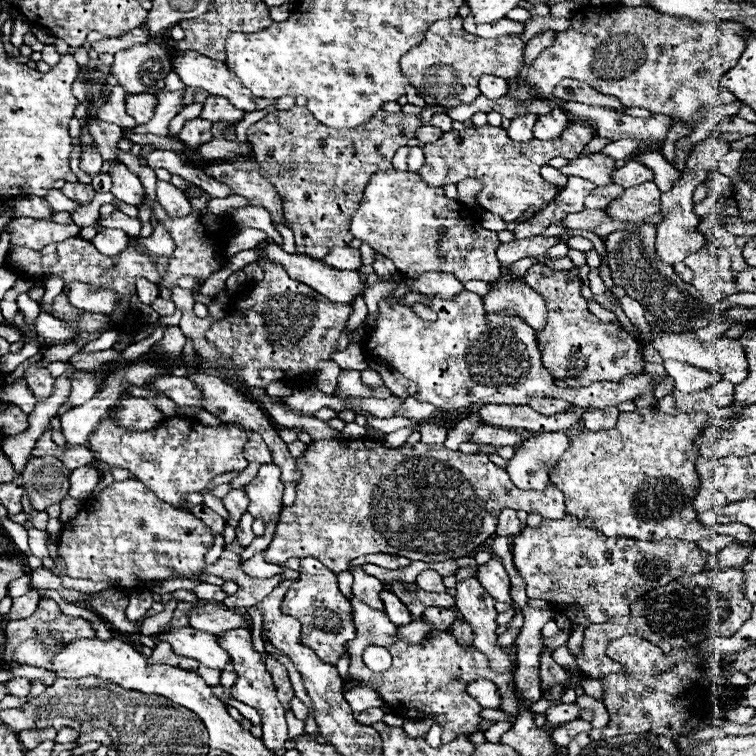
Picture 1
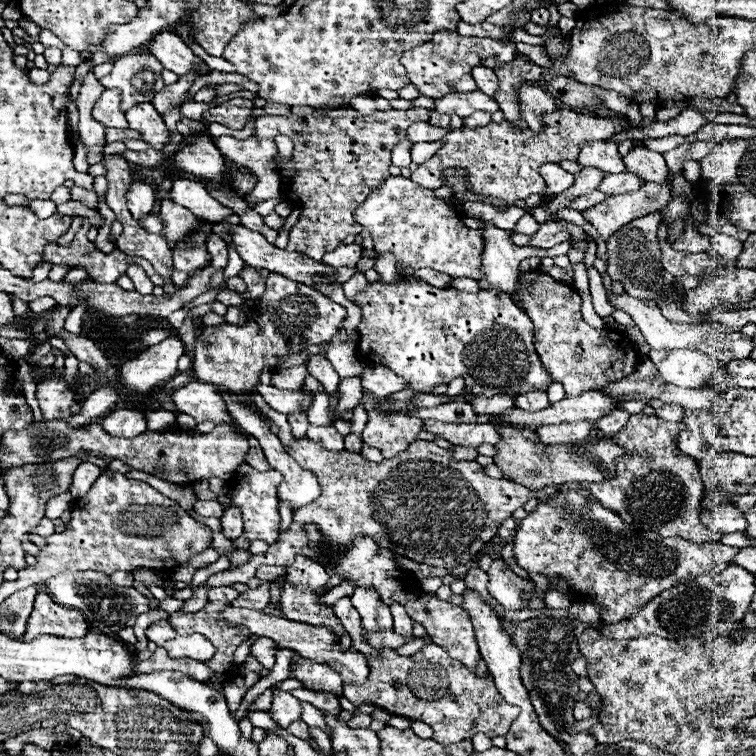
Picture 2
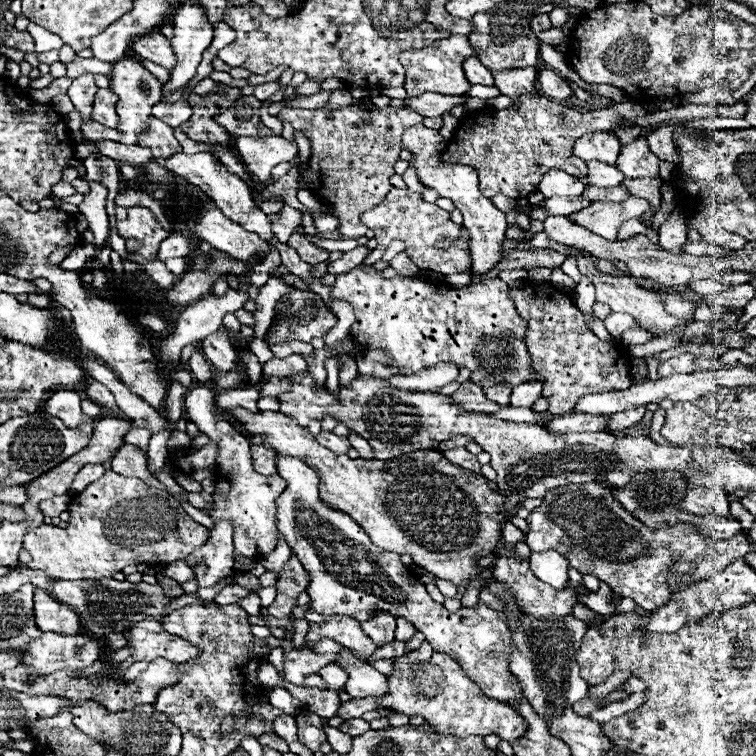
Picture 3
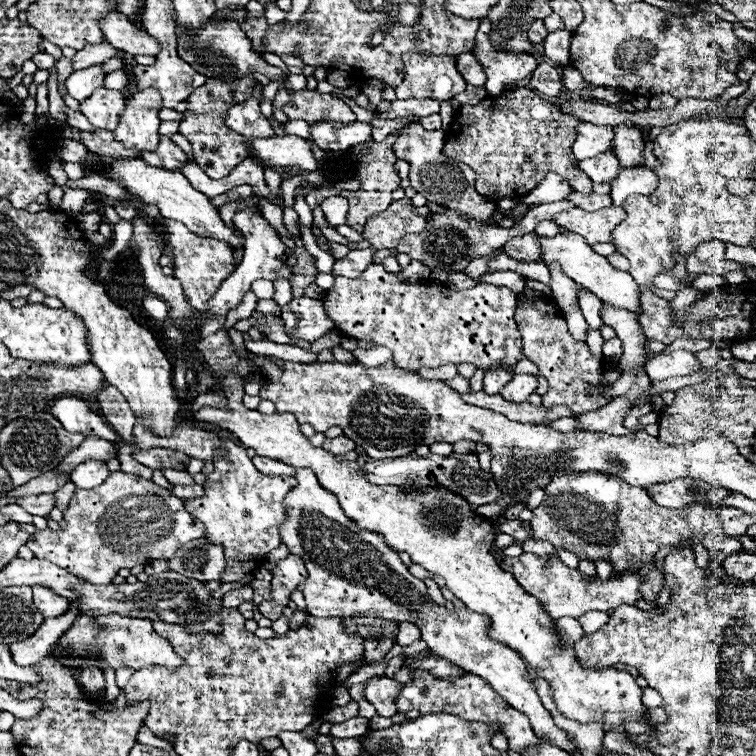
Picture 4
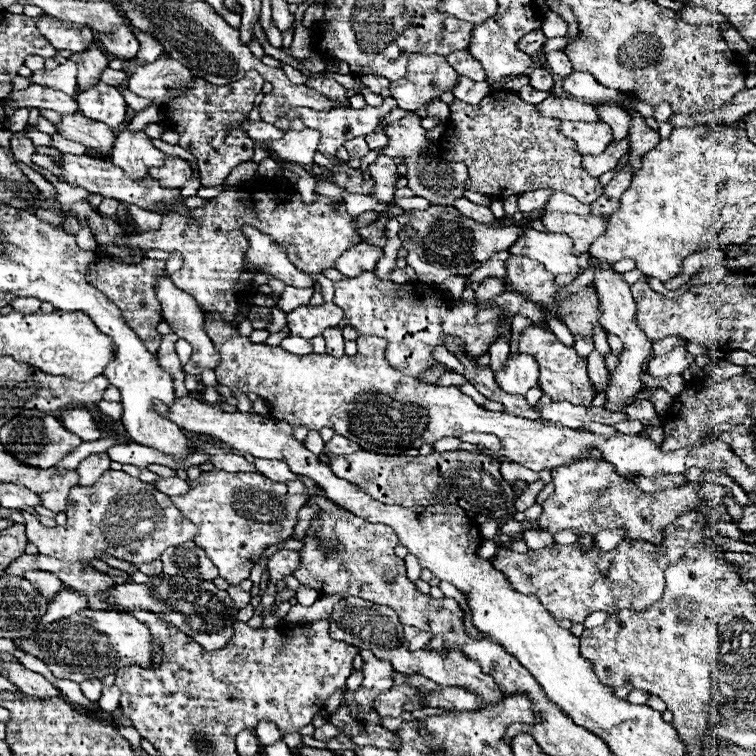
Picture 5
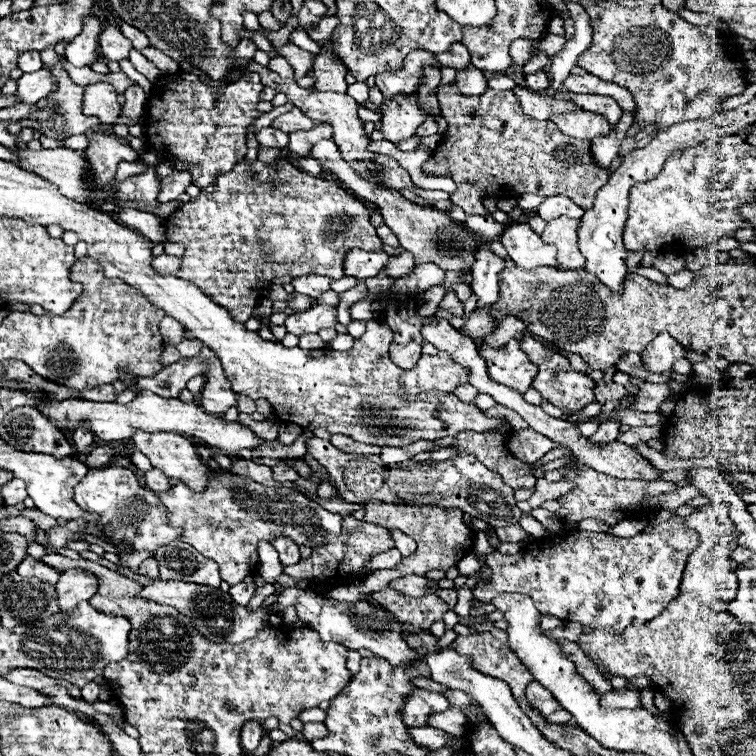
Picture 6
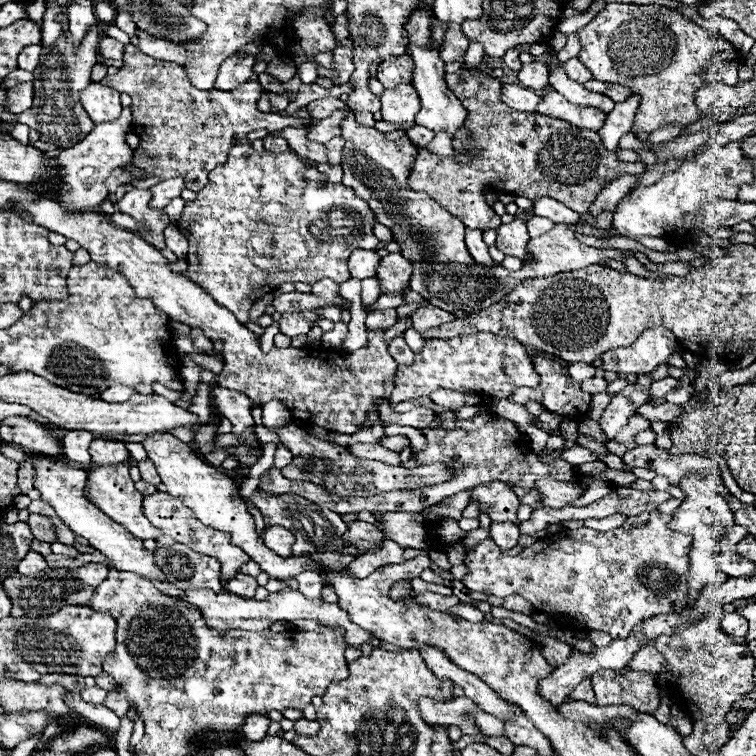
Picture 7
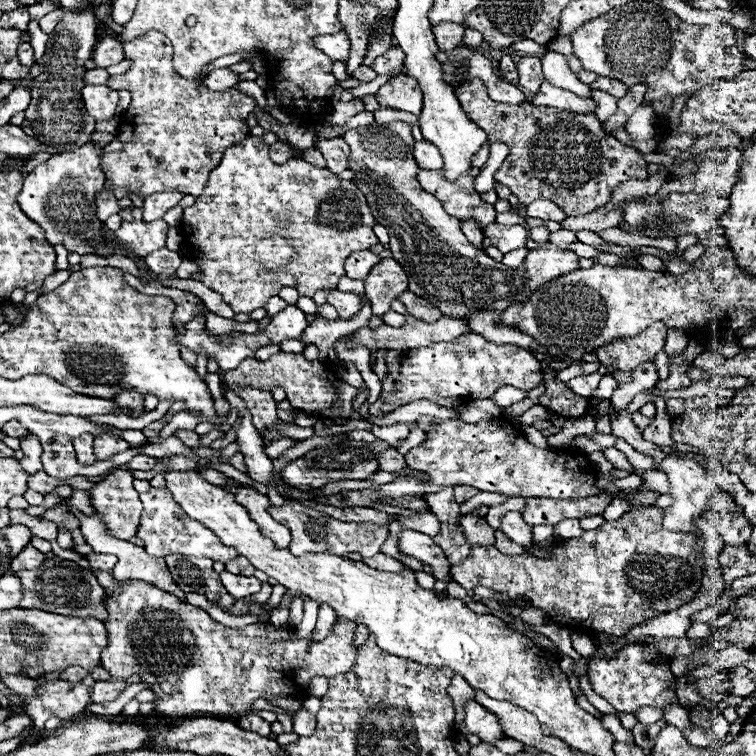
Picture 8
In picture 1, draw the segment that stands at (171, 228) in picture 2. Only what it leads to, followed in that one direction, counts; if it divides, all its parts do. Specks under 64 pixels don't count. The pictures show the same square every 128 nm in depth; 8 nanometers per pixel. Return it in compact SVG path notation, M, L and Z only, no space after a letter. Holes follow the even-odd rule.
M160 182L156 184L156 200L160 202L160 206L166 210L166 214L170 218L182 218L186 214L192 214L192 206L186 200L186 196L170 182ZM158 224L158 226L154 228L154 234L152 234L150 238L142 238L140 242L142 242L142 246L146 246L146 250L152 252L152 254L170 256L172 250L174 250L174 240L168 238L168 230L166 230L162 224Z

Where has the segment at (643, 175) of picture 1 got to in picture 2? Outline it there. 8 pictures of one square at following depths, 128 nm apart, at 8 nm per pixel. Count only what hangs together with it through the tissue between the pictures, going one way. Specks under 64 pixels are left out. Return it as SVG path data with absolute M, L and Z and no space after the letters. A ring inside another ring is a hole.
M620 172L620 174L608 174L604 178L604 182L600 182L598 190L604 194L628 194L634 192L642 186L642 180L636 178L636 174L628 174L628 172Z

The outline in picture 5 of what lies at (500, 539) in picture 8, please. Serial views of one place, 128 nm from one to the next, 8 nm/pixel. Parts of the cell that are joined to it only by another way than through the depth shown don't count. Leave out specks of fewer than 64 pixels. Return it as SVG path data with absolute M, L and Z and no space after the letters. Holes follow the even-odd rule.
M508 520L508 522L504 522L500 526L500 532L506 534L506 536L510 536L510 538L520 538L522 532L524 532L524 524L518 522L518 520Z

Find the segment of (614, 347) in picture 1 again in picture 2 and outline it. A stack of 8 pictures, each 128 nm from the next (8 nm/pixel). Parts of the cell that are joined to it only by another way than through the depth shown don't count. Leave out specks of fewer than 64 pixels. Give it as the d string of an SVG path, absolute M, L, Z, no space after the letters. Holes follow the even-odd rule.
M526 272L520 274L520 292L516 300L522 304L530 320L534 322L534 346L552 382L560 382L568 398L576 394L604 388L616 380L626 378L636 370L638 352L626 340L624 348L612 342L606 330L590 328L580 314L580 296L548 274Z

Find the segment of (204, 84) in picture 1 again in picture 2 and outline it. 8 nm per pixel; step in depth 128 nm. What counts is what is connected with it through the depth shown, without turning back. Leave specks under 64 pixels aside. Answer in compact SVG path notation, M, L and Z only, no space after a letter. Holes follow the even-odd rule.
M170 32L156 34L156 38L148 42L148 52L154 54L166 70L172 70L178 76L188 74L194 64L198 72L208 70L208 66L198 56L194 56L194 52L176 34Z

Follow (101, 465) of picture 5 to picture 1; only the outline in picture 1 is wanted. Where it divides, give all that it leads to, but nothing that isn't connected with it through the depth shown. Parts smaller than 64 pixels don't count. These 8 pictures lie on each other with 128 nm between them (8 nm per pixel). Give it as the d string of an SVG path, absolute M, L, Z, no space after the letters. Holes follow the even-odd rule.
M92 464L76 468L76 470L72 470L72 476L70 476L68 494L76 500L82 500L98 486L98 482L100 482L100 474Z

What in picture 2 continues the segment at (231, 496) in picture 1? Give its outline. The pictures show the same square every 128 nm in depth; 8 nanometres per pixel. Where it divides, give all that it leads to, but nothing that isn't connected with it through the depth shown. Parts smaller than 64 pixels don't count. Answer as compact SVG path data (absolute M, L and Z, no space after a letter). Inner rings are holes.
M226 508L224 516L220 518L220 524L222 524L222 534L226 538L230 538L230 540L236 540L242 534L242 516L240 516L240 510Z

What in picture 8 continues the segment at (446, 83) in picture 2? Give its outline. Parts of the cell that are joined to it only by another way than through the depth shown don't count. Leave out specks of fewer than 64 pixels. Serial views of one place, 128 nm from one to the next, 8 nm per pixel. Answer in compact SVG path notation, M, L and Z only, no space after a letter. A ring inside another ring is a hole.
M390 46L382 56L378 56L372 64L372 68L378 74L386 74L392 70L398 70L404 66L404 52L400 50L400 46Z

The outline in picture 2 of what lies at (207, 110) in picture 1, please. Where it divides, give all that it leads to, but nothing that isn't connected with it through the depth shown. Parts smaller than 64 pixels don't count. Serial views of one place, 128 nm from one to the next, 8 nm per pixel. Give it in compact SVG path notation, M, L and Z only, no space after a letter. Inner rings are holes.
M234 98L234 100L228 100L226 104L222 106L216 106L216 108L210 108L208 112L202 114L202 118L206 122L218 122L218 124L224 124L232 130L242 130L248 122L248 118L252 116L252 108L254 108L254 102L252 100L246 100L246 98Z

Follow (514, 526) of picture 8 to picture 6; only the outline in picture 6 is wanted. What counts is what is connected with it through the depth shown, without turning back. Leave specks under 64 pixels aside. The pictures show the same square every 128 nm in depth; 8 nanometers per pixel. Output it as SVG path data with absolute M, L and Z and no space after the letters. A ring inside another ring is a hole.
M308 438L306 450L312 454L324 468L330 486L346 502L396 502L396 504L414 504L414 506L442 506L442 508L460 508L462 512L476 516L488 522L492 528L518 524L522 510L516 506L514 490L502 482L500 474L488 470L476 456L456 456L444 462L400 462L386 464L378 456L364 454L346 454L336 450L330 440Z

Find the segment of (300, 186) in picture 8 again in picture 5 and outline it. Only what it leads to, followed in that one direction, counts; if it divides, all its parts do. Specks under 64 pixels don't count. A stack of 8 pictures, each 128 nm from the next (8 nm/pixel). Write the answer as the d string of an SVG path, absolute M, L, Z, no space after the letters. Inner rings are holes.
M278 178L258 180L256 184L262 188L250 184L224 188L224 192L220 192L216 198L208 198L206 206L188 210L190 218L180 212L168 212L162 216L162 226L156 232L140 232L120 238L120 244L142 250L160 248L166 252L180 252L184 264L170 276L172 282L180 290L192 294L204 310L226 314L224 320L232 322L240 314L240 306L250 294L252 278L256 276L256 272L248 270L244 264L250 244L248 238L244 238L242 226L250 224L260 232L270 234L272 240L286 250L290 262L310 274L322 274L324 270L334 268L336 260L344 250L348 250L348 246L362 242L356 232L356 216L346 212L342 198L314 194L314 202L304 204L302 196Z

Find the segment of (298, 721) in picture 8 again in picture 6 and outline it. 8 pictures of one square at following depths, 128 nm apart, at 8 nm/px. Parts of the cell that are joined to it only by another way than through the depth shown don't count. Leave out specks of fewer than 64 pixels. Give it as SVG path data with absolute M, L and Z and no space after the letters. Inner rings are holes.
M306 722L302 728L302 734L304 734L304 740L312 742L316 738L324 738L328 734L328 728L322 722Z

